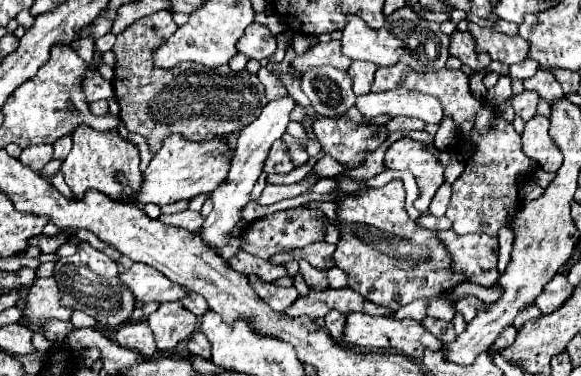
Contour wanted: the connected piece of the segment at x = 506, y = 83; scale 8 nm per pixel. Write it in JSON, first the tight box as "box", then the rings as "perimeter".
{"box":[486,77,513,107],"perimeter":[[[499,77],[497,85],[493,89],[488,89],[486,104],[491,107],[497,107],[499,104],[505,101],[509,101],[513,97],[513,91],[511,91],[511,79],[509,77]]]}

